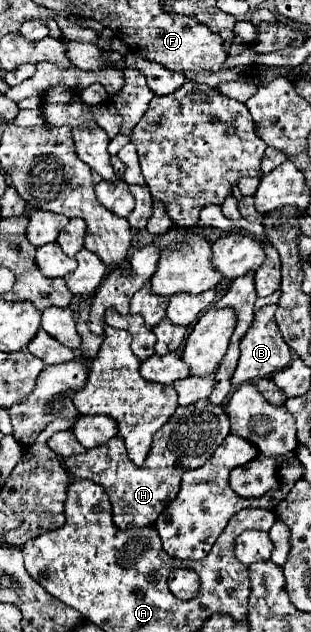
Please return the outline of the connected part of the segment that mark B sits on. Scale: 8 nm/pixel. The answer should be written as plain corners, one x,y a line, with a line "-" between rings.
265,305
263,309
259,309
255,313
253,325
249,327
249,331
245,333
245,337
241,339
241,357
239,357
239,365
233,373
231,383
235,387
239,387
245,381
257,381
257,379
267,379
273,373
285,369
291,363
291,349
289,345
283,341
279,327
275,323
275,305

